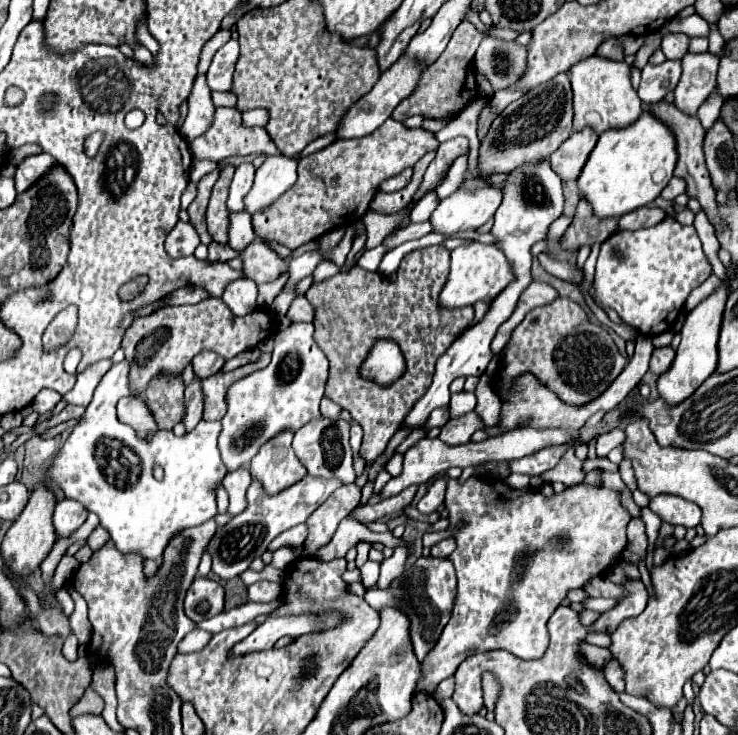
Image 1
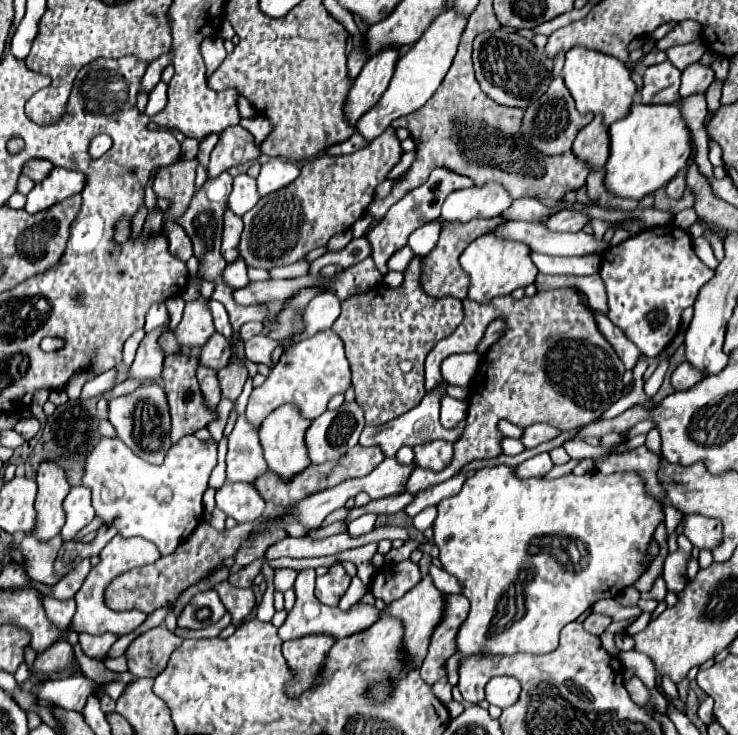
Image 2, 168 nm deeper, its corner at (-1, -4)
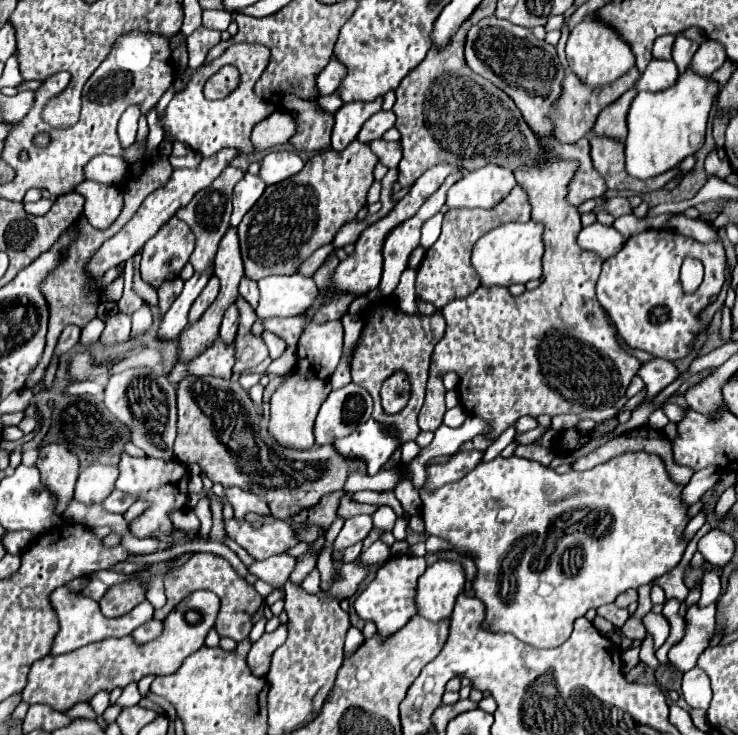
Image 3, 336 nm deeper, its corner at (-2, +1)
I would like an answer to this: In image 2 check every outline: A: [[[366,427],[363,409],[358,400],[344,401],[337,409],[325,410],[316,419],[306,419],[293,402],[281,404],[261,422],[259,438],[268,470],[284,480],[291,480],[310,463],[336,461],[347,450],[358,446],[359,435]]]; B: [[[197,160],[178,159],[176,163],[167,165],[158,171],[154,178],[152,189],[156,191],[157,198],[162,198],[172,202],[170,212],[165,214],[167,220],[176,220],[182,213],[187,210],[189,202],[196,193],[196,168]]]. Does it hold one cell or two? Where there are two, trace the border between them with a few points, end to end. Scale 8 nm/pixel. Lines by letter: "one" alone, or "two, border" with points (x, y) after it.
A: two, border (312, 420), (304, 437), (307, 455), (311, 462)
B: one

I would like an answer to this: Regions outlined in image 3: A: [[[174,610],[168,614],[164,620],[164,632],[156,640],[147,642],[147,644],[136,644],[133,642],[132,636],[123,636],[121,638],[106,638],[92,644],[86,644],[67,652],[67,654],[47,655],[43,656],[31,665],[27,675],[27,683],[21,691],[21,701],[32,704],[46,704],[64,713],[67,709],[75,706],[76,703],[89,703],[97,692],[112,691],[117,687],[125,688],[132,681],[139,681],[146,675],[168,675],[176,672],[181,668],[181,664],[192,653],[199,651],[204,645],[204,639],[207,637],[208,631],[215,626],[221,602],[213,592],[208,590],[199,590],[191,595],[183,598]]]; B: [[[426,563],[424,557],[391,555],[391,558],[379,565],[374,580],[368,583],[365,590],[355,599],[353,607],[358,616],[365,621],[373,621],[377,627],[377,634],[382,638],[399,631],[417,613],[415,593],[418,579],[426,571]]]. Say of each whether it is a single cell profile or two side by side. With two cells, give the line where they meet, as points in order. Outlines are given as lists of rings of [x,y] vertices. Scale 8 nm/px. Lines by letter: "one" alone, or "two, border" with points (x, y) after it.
A: one
B: one

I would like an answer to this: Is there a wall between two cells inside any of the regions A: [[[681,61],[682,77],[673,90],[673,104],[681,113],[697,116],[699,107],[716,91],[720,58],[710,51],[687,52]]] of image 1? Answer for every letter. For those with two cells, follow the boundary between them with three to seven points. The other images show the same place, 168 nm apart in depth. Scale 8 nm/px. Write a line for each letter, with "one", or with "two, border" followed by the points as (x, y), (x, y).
A: one

